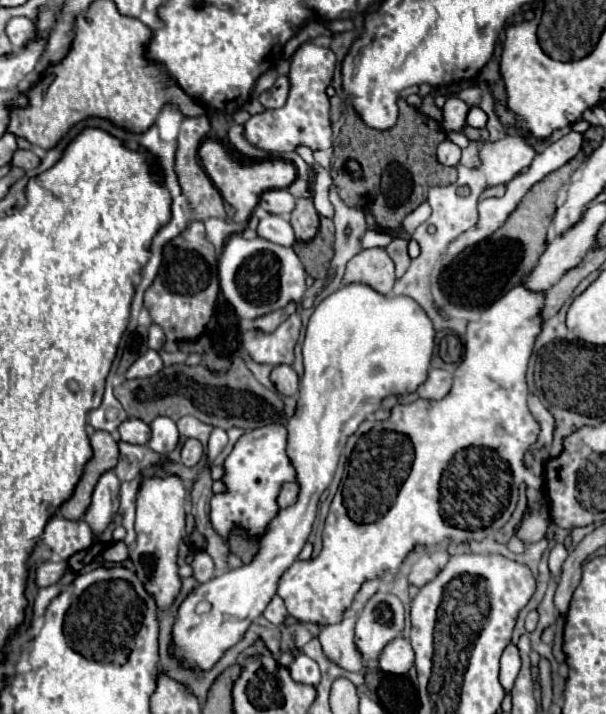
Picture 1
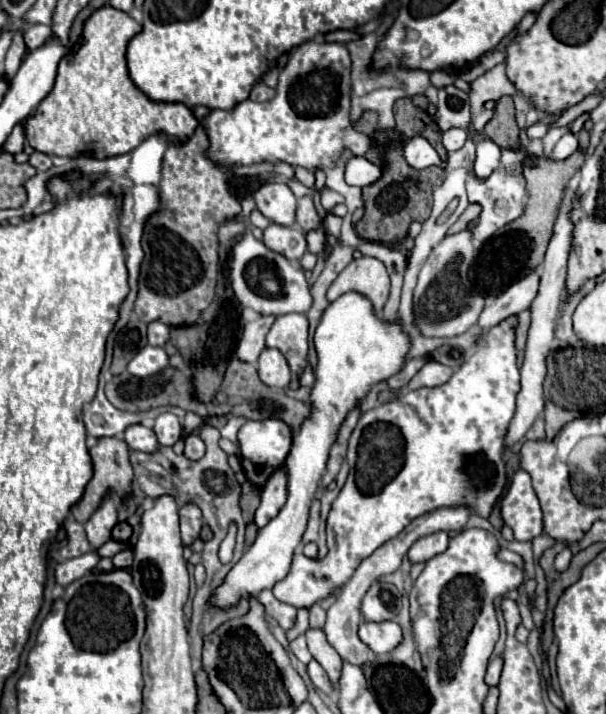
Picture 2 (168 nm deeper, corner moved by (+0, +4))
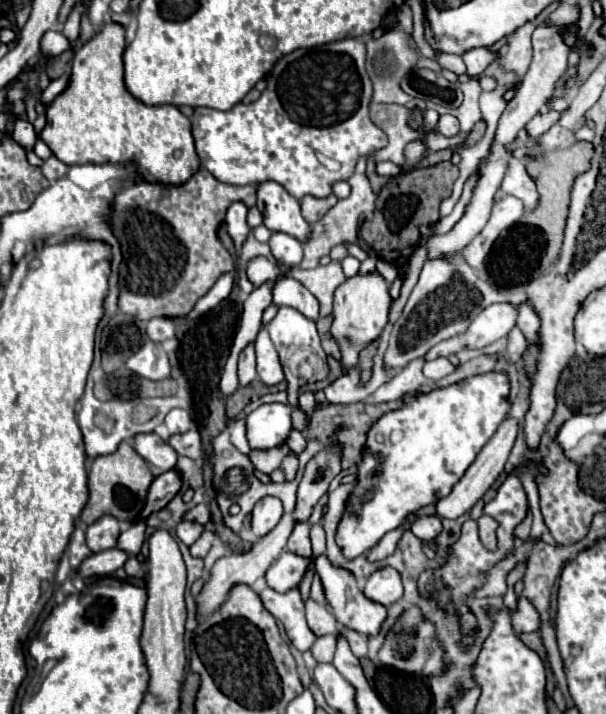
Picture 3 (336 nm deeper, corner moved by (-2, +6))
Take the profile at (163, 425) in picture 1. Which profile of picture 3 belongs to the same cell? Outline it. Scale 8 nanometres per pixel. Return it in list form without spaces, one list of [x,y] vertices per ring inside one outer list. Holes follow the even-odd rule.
[[[173,409],[165,417],[165,427],[169,429],[171,435],[185,433],[191,427],[191,417],[189,417],[189,413],[185,409]]]

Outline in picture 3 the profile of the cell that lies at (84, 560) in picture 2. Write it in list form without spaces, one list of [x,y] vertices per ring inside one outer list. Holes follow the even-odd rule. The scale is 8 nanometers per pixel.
[[[107,549],[101,553],[93,553],[81,563],[81,571],[77,577],[111,577],[123,563],[129,559],[129,553],[121,549]]]

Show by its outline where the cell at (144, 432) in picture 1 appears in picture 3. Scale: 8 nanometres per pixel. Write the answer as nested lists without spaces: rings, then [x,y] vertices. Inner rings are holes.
[[[155,433],[137,435],[133,439],[133,447],[145,461],[149,461],[151,465],[155,465],[163,471],[171,471],[177,463],[175,449]]]

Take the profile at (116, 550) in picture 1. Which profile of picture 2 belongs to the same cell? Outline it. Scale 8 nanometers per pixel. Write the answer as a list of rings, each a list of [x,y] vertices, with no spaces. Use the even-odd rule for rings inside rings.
[[[123,549],[123,551],[119,551],[119,553],[113,557],[113,565],[115,565],[117,569],[127,569],[127,567],[131,567],[131,561],[133,561],[131,549]]]

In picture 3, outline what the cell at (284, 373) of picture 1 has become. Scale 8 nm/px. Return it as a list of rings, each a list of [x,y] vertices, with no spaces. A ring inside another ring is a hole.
[[[265,325],[261,327],[257,339],[255,339],[255,357],[257,357],[257,375],[265,385],[277,385],[283,381],[283,369],[279,363],[279,355],[265,331]]]

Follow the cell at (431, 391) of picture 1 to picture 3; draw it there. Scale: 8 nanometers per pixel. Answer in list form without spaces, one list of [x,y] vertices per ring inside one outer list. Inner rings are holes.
[[[439,357],[439,359],[433,359],[433,361],[427,361],[425,367],[423,367],[423,375],[429,379],[429,381],[439,381],[443,377],[447,377],[449,373],[453,373],[455,367],[449,363],[447,357]]]

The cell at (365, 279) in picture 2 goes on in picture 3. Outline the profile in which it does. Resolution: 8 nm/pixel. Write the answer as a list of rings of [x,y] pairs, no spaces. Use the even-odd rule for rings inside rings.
[[[379,273],[371,275],[355,275],[347,279],[337,291],[333,301],[333,325],[331,335],[339,345],[341,351],[341,365],[345,371],[355,369],[359,365],[359,353],[369,345],[369,341],[375,341],[381,337],[385,325],[387,325],[387,313],[391,307],[389,297],[389,285]]]

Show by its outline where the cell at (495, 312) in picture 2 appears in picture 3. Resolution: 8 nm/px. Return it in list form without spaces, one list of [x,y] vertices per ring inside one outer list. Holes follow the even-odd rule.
[[[499,303],[483,309],[469,329],[463,335],[455,335],[451,339],[445,339],[437,343],[425,359],[437,359],[447,357],[451,353],[457,353],[461,349],[483,349],[491,343],[495,343],[501,337],[507,337],[507,333],[515,327],[517,321],[517,307],[509,303]]]

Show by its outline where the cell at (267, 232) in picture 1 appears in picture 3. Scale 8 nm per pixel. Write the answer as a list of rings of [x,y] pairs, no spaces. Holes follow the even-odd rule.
[[[273,233],[269,245],[273,257],[287,267],[297,267],[303,259],[303,243],[295,237],[289,237],[285,233]]]

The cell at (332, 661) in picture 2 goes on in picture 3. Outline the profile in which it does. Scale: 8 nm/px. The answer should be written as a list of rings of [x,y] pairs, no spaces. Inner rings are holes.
[[[313,599],[305,601],[305,613],[307,613],[307,623],[311,627],[311,631],[321,637],[327,633],[335,633],[339,623],[335,621],[335,617],[329,613],[325,603],[317,603]]]

